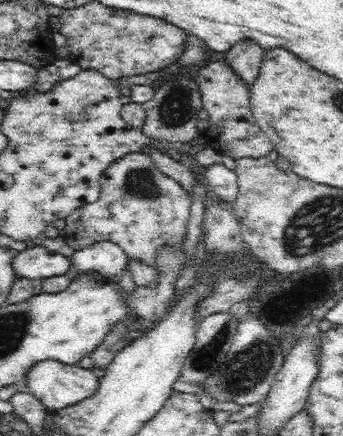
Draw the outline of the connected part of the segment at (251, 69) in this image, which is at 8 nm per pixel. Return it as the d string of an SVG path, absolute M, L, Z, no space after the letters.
M242 39L232 45L224 55L228 66L232 67L236 75L250 88L256 82L265 53L254 40Z

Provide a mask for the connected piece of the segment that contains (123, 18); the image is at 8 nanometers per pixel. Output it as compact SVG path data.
M92 2L82 6L64 9L59 16L60 32L66 37L70 51L70 60L78 64L81 70L99 70L104 76L119 80L123 76L148 74L170 66L184 52L185 30L164 19L141 15L134 11L112 8L102 3Z

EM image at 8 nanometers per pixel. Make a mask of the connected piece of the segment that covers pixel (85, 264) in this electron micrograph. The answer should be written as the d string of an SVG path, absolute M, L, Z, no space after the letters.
M100 241L92 248L82 248L76 251L70 260L70 277L88 271L96 271L104 279L115 280L127 268L129 259L118 244L112 241Z

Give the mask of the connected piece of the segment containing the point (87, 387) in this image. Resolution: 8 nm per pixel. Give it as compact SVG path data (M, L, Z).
M52 359L36 363L28 371L25 382L32 391L32 395L46 406L49 411L60 410L60 408L79 403L81 400L94 396L99 388L99 378L94 375L92 369L82 368L77 363L64 364Z

